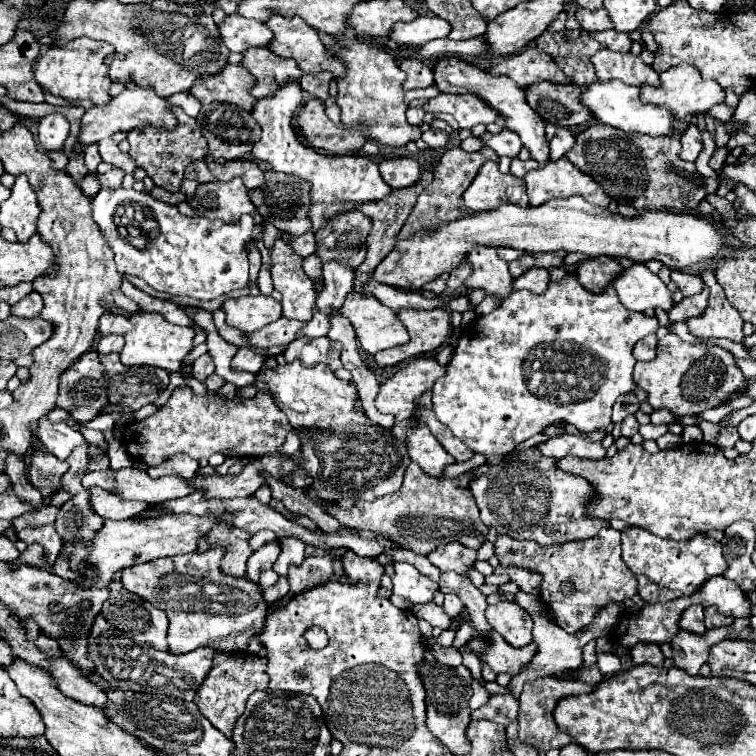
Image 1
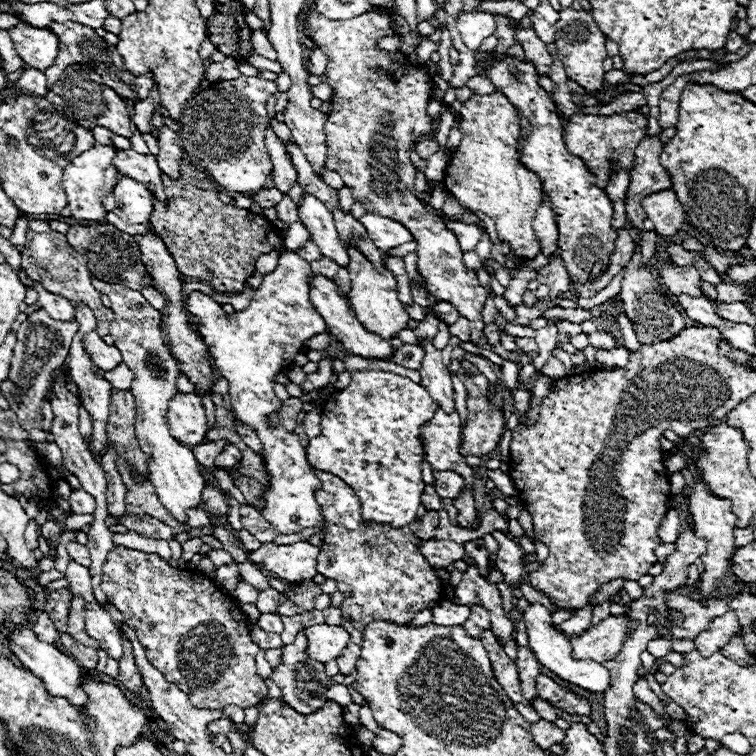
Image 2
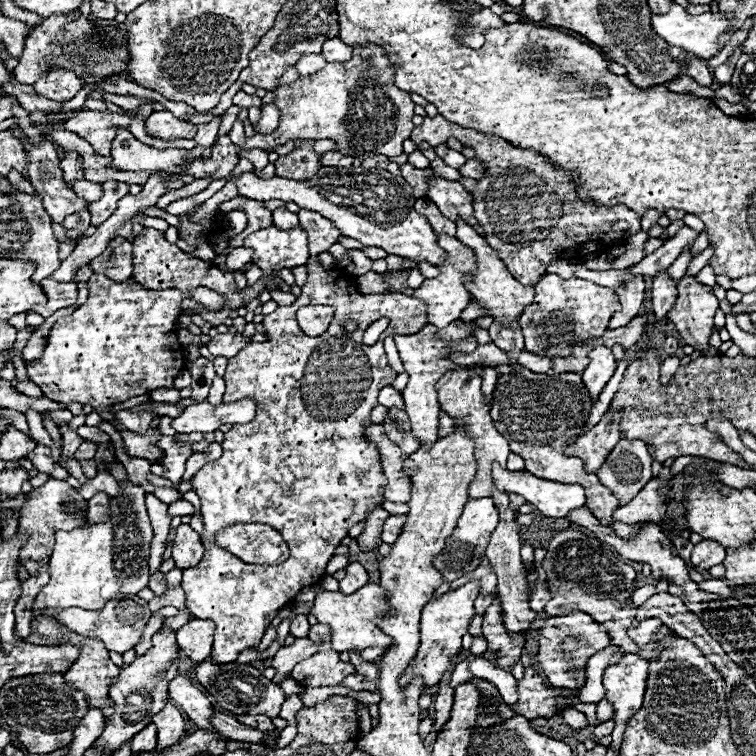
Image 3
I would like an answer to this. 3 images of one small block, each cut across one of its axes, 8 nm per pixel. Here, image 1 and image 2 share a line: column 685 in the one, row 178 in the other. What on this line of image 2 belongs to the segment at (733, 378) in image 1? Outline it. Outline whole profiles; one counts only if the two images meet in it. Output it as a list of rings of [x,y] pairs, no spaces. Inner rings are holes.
[[[314,10],[306,30],[316,48],[322,48],[330,58],[326,76],[328,84],[334,88],[334,96],[326,122],[328,170],[340,174],[344,186],[352,190],[356,202],[364,204],[366,212],[392,218],[408,228],[418,242],[418,272],[426,280],[428,292],[450,302],[460,316],[474,322],[470,340],[480,340],[484,330],[482,308],[488,294],[478,284],[478,278],[466,270],[454,232],[446,228],[442,218],[428,214],[414,196],[416,168],[408,158],[408,146],[414,136],[432,134],[436,128],[436,120],[426,114],[426,106],[432,98],[432,78],[424,74],[420,66],[412,64],[404,66],[406,74],[402,80],[394,80],[392,74],[374,70],[376,64],[388,70],[392,60],[392,54],[376,48],[376,42],[382,36],[396,36],[388,12],[370,10],[350,20],[328,20]]]

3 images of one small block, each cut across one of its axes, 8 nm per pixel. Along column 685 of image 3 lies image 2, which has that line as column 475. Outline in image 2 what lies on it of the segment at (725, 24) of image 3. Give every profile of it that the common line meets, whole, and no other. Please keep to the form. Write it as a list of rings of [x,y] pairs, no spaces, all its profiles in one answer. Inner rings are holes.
[[[470,10],[470,12],[462,12],[458,16],[456,28],[462,34],[462,42],[470,50],[478,50],[478,46],[482,44],[482,40],[494,34],[496,22],[494,22],[494,16],[488,14],[488,12]]]

